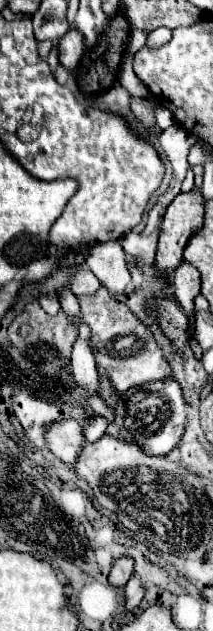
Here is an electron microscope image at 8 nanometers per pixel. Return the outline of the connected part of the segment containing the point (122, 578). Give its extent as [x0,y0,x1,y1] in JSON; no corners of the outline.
[108,557,134,587]

